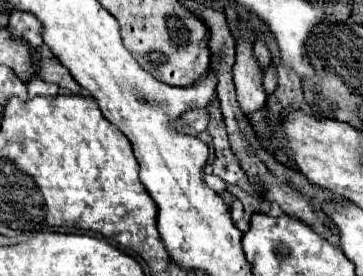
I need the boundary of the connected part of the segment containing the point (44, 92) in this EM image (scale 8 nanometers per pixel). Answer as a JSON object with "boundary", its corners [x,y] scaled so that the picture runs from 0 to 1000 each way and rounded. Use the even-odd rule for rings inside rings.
{"boundary":[[[94,290],[88,304],[77,304],[77,348],[154,348],[160,341],[160,312],[154,304],[132,304],[121,290]]]}

